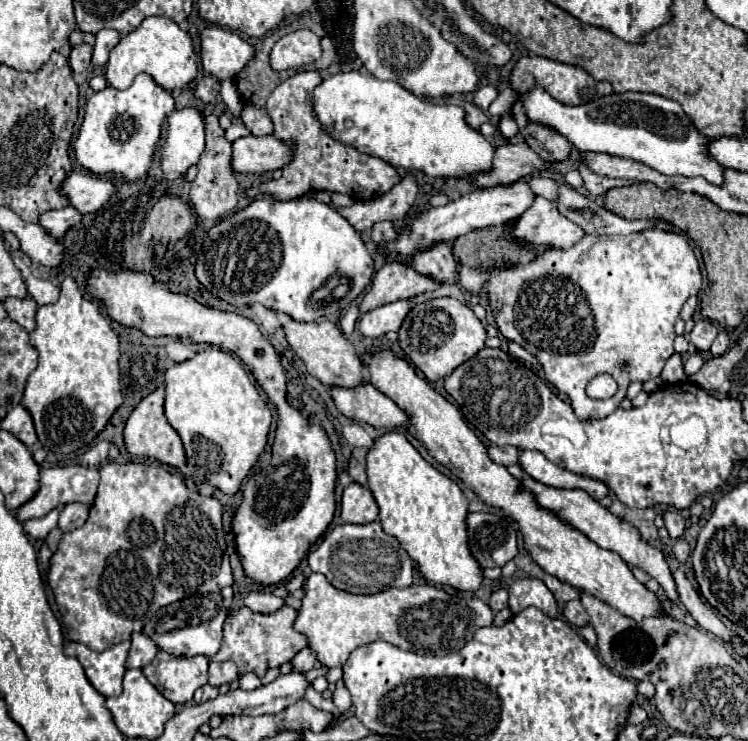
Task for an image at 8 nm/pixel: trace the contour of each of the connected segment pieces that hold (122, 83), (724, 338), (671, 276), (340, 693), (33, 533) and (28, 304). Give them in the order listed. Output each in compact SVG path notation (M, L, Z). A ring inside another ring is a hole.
M147 16L147 20L143 20L137 30L125 34L119 40L119 44L111 50L109 64L105 66L107 82L117 90L129 88L139 72L151 74L153 80L169 92L187 86L197 76L197 54L193 38L167 16Z
M723 330L717 338L715 338L715 342L711 344L711 348L709 348L709 352L707 352L707 356L713 356L713 358L717 358L717 356L721 356L725 350L729 348L729 334Z
M643 230L643 232L637 232L637 234L629 234L629 236L591 236L591 234L585 234L573 248L569 250L547 250L543 252L541 256L537 256L533 262L529 262L527 266L519 266L519 268L509 268L509 270L493 270L493 272L477 272L473 268L467 268L463 266L461 272L459 272L459 280L461 280L461 286L467 288L469 292L473 294L479 294L479 296L485 296L491 304L491 310L493 310L493 316L495 316L495 322L501 330L501 334L505 338L513 338L515 342L519 342L525 350L529 350L543 366L543 372L545 372L545 378L561 392L561 394L567 394L567 398L571 400L571 408L575 412L575 416L579 416L579 420L591 420L591 418L603 418L603 416L609 416L611 412L615 412L615 408L619 408L621 400L625 398L625 392L627 392L627 386L629 382L647 382L651 378L657 378L665 366L665 360L667 356L671 356L675 350L673 350L673 340L675 340L675 320L679 318L679 310L681 306L685 304L685 300L693 294L699 294L701 290L701 270L699 270L699 262L693 254L693 248L689 246L687 238L683 234L675 234L675 232L665 232L665 230ZM621 364L627 364L625 368L621 368ZM597 374L611 374L617 384L619 384L619 390L613 398L609 400L591 400L587 394L585 394L585 386L591 378L595 378Z
M337 688L333 692L333 704L339 708L339 712L345 712L351 708L351 694L347 688Z
M51 510L51 512L49 512L47 516L43 516L43 518L27 520L27 522L23 524L23 528L25 528L25 532L27 532L31 538L45 540L47 534L49 534L53 528L57 528L57 516L59 516L59 512L57 512L57 510Z
M27 294L25 298L7 298L5 308L9 312L9 318L19 322L27 332L35 328L35 314L37 314L37 304L35 300Z

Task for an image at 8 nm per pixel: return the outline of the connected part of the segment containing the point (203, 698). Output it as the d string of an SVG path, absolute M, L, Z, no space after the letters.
M205 684L205 686L201 686L201 688L197 688L197 692L195 692L195 702L197 704L201 704L201 702L207 702L207 700L213 700L217 696L217 688L215 686L211 686L211 684Z

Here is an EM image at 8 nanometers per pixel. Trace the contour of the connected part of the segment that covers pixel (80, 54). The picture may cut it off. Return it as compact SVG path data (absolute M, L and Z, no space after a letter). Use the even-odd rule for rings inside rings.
M79 44L71 50L71 56L69 56L69 62L71 62L71 68L73 72L83 72L89 68L91 64L91 54L93 54L93 46L89 44Z

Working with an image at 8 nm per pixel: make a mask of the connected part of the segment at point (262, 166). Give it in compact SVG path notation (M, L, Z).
M243 136L233 142L233 172L271 172L283 168L293 156L293 146L273 136Z

